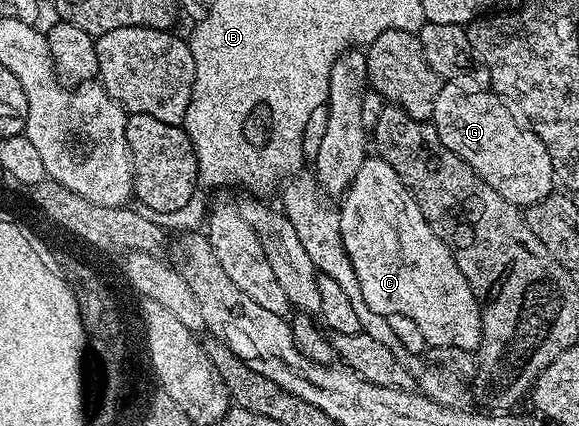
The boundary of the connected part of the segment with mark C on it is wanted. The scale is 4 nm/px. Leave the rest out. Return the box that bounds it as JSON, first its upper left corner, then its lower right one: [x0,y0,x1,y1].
[351,155,481,351]

